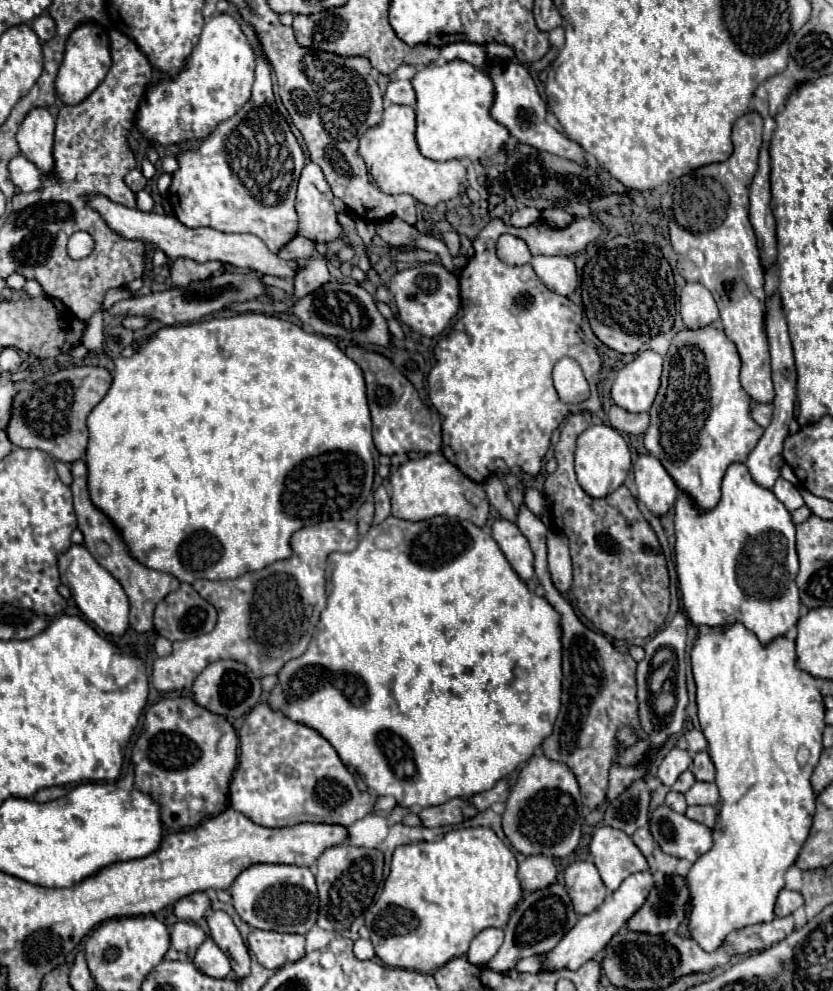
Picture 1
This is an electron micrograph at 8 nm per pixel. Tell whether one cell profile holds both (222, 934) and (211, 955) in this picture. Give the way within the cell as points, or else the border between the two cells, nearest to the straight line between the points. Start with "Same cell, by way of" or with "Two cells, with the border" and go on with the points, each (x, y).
Two cells, with the border (209, 936), (224, 953), (227, 953), (231, 961), (232, 970)

